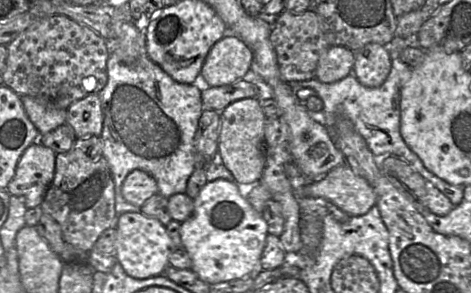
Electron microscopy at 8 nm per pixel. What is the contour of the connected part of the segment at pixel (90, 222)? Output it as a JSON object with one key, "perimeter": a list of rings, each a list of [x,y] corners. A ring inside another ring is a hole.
{"perimeter":[[[72,149],[57,153],[54,177],[46,190],[40,209],[59,224],[66,243],[89,253],[117,215],[114,180],[107,161],[103,157],[79,158]]]}

